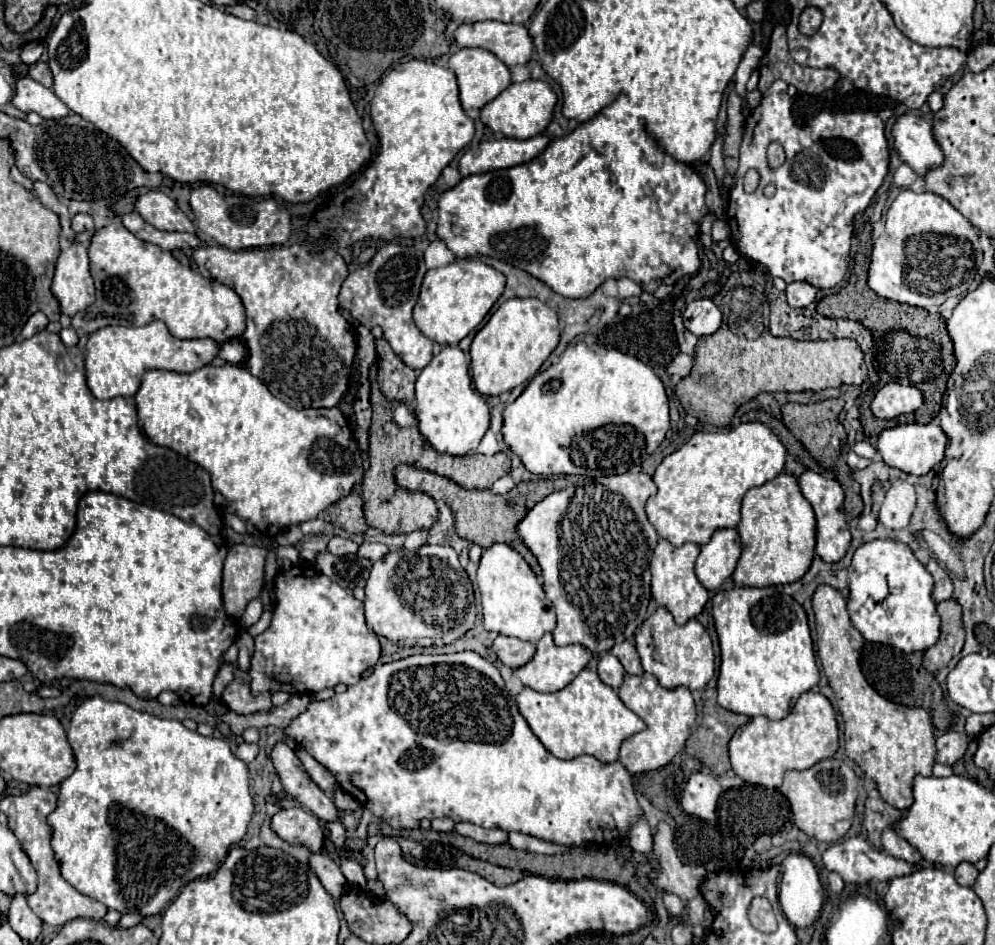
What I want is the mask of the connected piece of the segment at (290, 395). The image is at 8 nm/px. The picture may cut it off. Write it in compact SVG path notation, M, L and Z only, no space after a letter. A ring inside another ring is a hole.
M295 243L281 249L231 251L215 245L197 249L193 259L205 279L231 287L243 299L247 311L247 329L243 333L249 349L247 369L259 377L275 397L295 409L335 407L347 391L357 351L355 329L339 311L339 289L347 277L347 265L335 247L329 243Z

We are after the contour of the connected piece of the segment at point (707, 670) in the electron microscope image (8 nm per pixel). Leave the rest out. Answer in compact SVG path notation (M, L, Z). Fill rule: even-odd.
M659 607L645 623L635 637L637 653L641 657L645 673L651 673L659 679L665 689L705 689L707 681L715 673L715 653L709 633L697 619L691 619L685 625L677 625L671 613L665 607Z

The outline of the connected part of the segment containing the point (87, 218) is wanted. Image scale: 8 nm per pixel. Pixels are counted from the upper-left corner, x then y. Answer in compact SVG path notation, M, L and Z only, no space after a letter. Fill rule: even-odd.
M79 213L79 215L75 215L75 217L71 219L71 227L73 227L75 233L89 231L89 229L93 229L93 219L91 219L91 215L87 215L87 213Z

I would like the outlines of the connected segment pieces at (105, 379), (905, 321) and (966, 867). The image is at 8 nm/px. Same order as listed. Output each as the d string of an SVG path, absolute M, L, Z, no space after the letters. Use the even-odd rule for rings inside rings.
M151 321L143 327L101 327L89 335L85 347L85 377L91 393L97 399L133 397L139 389L141 375L149 369L165 369L177 373L191 373L207 365L219 351L213 339L183 341L169 333L163 321Z
M869 223L861 225L861 231L857 235L853 275L837 295L823 297L817 303L817 313L835 319L859 321L863 327L867 327L875 337L875 355L879 355L879 365L883 365L889 375L897 379L909 379L911 385L921 389L921 393L925 395L925 403L921 409L915 411L915 419L919 423L931 423L939 415L947 379L957 363L953 355L953 341L947 335L947 323L941 315L931 315L919 307L887 301L869 289L867 261L871 261L871 231L873 227ZM911 357L915 357L913 363L909 363Z
M959 863L953 875L955 875L955 881L957 881L959 885L963 885L963 887L973 887L973 883L975 883L977 877L979 877L979 871L977 871L975 865L971 865L971 863Z

